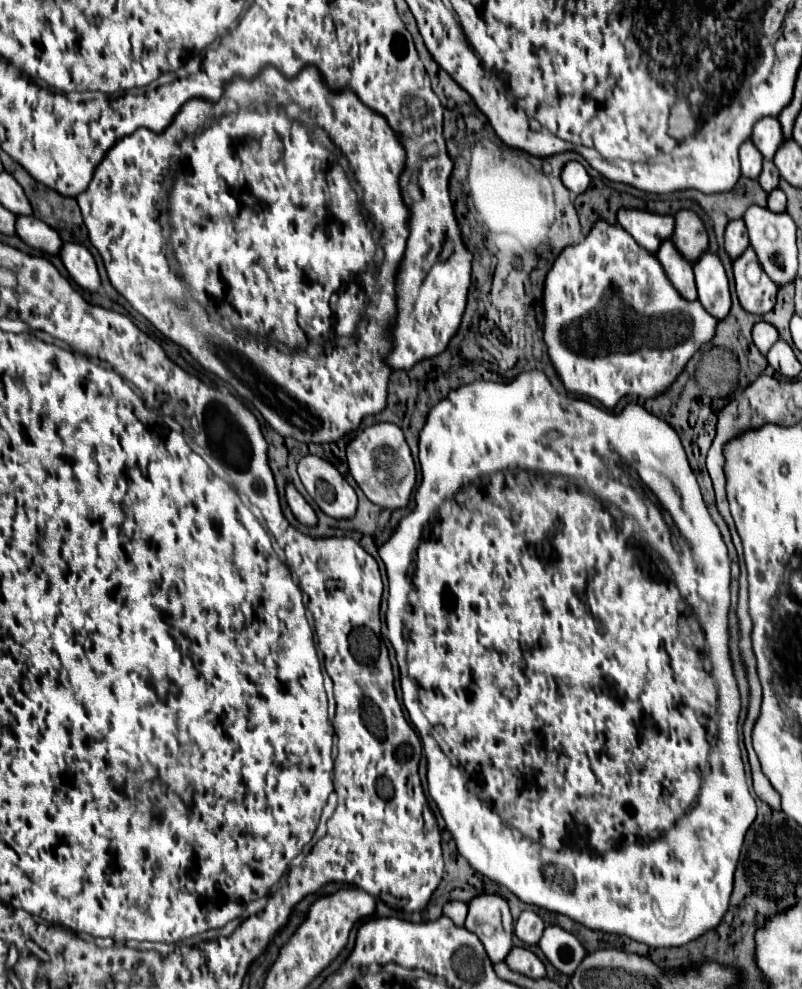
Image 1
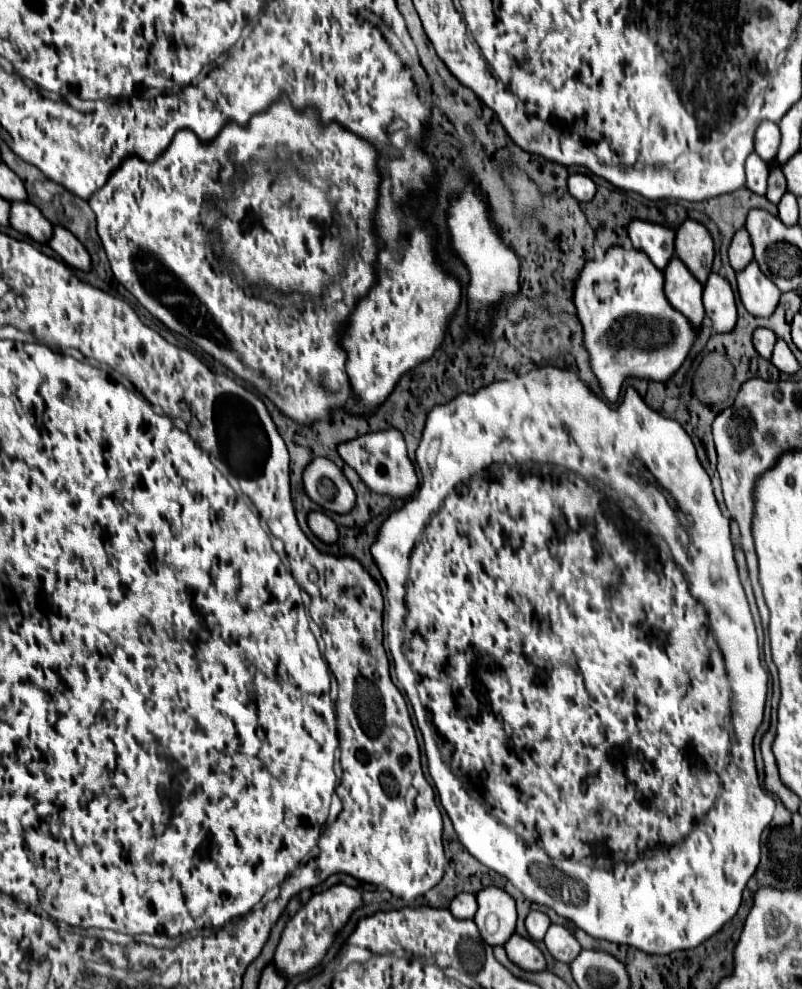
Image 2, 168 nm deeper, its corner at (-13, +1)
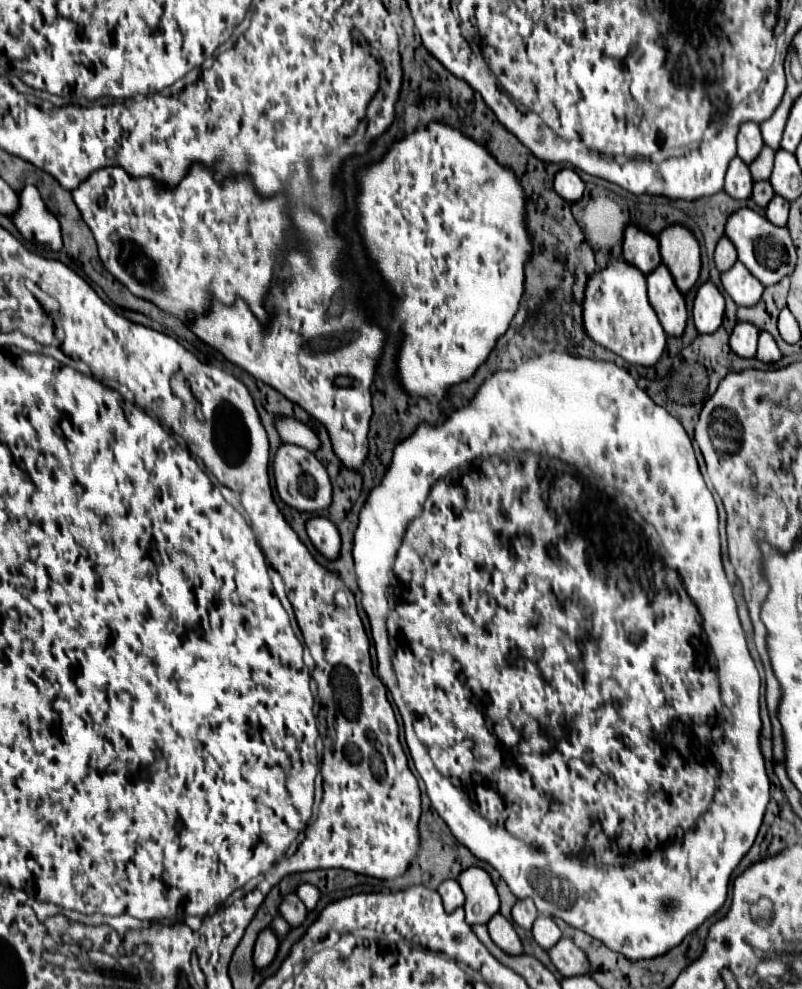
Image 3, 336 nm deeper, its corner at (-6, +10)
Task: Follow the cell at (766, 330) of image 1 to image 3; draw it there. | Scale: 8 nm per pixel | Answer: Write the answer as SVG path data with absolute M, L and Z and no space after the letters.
M738 322L730 334L730 348L736 356L754 358L756 356L756 342L758 342L758 328L748 322Z

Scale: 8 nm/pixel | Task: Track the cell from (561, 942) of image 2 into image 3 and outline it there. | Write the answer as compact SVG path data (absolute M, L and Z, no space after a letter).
M538 916L534 926L532 926L532 936L544 950L548 950L560 940L562 932L560 932L560 928L554 924L554 920L550 916Z

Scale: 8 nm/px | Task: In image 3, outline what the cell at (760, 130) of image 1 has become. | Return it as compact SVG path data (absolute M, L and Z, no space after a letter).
M746 122L740 126L740 132L738 132L738 156L750 164L762 150L764 146L764 140L762 140L762 134L760 134L760 126L754 124L754 122Z

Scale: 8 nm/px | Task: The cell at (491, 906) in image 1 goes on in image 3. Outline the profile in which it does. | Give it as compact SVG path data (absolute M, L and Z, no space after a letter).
M472 866L470 870L464 870L456 880L466 896L466 904L464 904L466 922L486 924L500 908L498 892L488 872L478 866Z

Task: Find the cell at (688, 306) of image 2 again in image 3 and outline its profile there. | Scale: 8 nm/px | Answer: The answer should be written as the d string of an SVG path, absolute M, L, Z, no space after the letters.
M660 264L654 272L646 276L648 282L648 300L654 312L658 314L658 320L668 336L682 336L686 326L686 304L684 296L678 294L678 288L674 286L674 280L670 278L670 272L664 264Z

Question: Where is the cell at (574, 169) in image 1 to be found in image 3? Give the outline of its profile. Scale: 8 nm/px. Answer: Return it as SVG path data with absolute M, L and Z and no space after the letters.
M560 170L554 178L554 190L566 198L566 202L576 202L582 198L582 192L584 192L584 182L580 180L580 176L574 172L574 170Z

